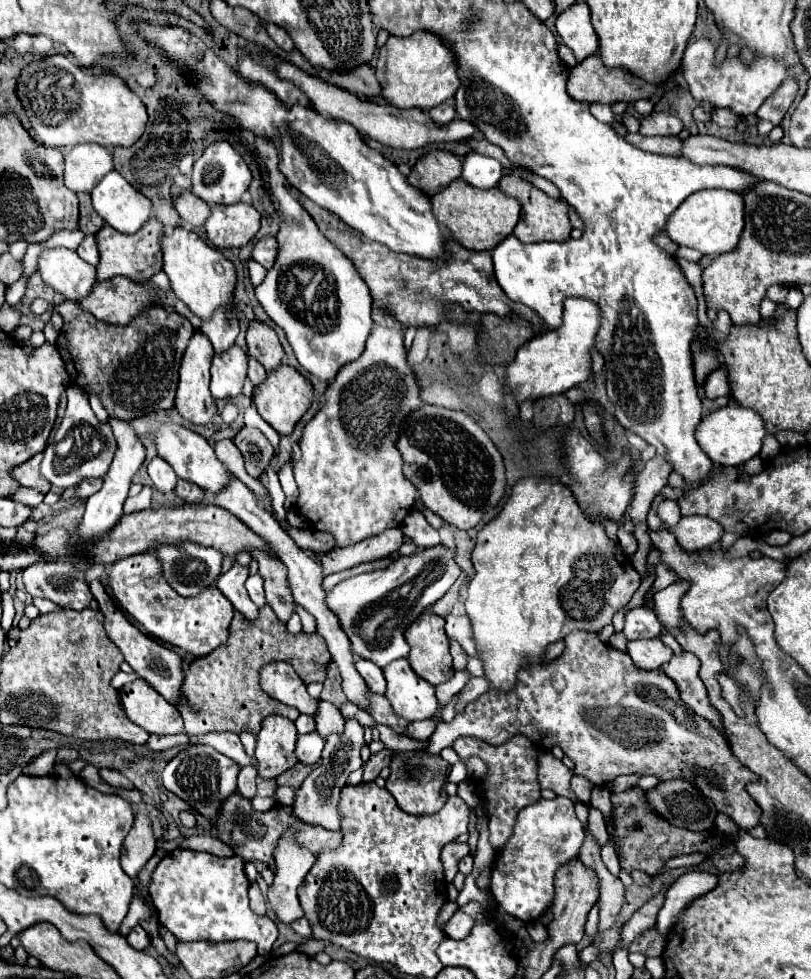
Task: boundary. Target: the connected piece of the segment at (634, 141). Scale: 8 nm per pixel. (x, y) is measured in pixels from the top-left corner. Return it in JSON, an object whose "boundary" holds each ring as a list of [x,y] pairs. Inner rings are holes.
{"boundary":[[[616,120],[612,126],[618,130],[618,134],[622,134],[636,148],[656,152],[656,154],[678,154],[678,156],[682,152],[682,140],[678,136],[652,136],[652,138],[646,138],[642,134],[628,134],[620,120]]]}

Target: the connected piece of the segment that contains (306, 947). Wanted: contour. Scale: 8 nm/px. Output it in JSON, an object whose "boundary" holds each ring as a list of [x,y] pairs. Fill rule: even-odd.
{"boundary":[[[310,938],[310,940],[306,940],[306,942],[302,942],[302,944],[298,946],[298,952],[304,952],[304,954],[308,954],[308,956],[316,956],[318,952],[324,950],[324,944],[326,944],[326,942],[320,942],[320,940]]]}

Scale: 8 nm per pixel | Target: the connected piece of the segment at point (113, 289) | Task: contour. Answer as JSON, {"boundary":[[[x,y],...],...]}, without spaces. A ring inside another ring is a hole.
{"boundary":[[[116,276],[104,282],[96,280],[90,296],[78,300],[82,310],[108,324],[128,324],[152,302],[154,294],[148,290],[148,286],[130,282],[124,276]]]}

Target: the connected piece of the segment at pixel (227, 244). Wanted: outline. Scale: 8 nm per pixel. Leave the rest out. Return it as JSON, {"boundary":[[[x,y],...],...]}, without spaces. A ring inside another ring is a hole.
{"boundary":[[[238,202],[222,208],[222,204],[212,206],[206,218],[206,234],[216,248],[240,248],[246,246],[260,228],[260,214],[252,204]]]}

